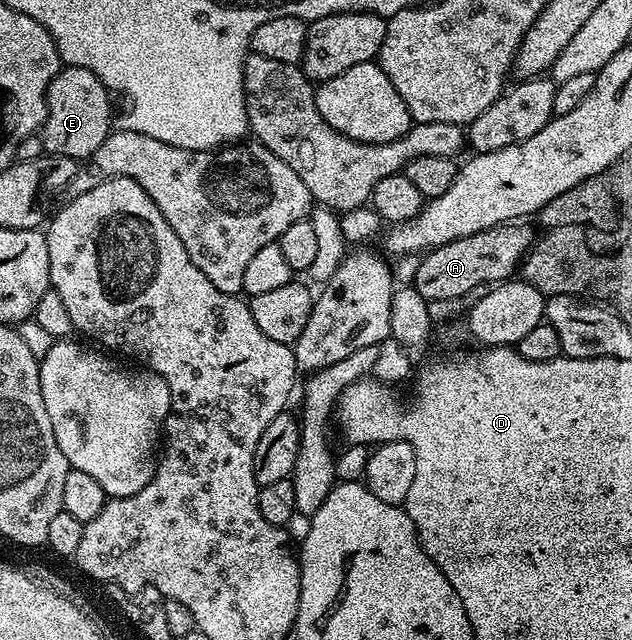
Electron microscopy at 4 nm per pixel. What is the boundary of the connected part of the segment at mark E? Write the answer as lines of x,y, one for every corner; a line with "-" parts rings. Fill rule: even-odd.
64,66
56,75
48,89
48,115
42,127
44,149
49,155
61,154
67,158
77,160
91,159
92,154
100,147
102,140
106,140
113,129
112,102
108,87
94,76
90,68
78,68
77,66

